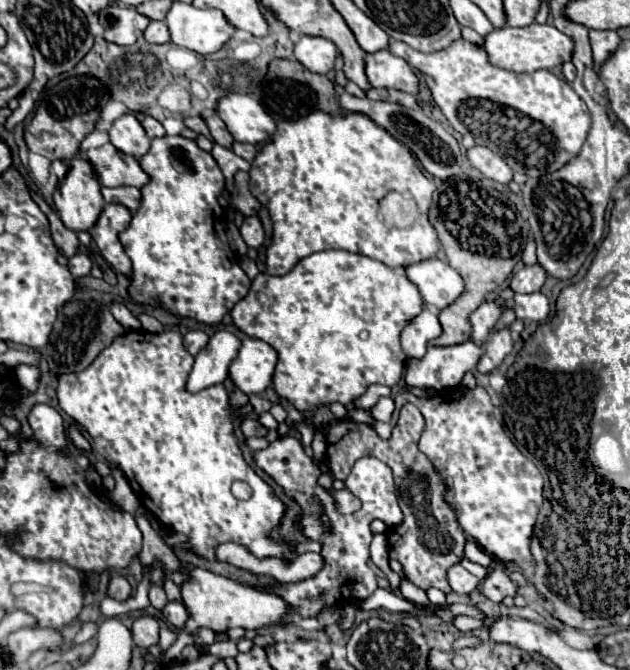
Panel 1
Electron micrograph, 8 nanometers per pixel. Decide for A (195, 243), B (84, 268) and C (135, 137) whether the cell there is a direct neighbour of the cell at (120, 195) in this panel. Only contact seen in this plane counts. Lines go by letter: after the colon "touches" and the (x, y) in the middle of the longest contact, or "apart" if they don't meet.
A: touches (139, 201)
B: apart
C: apart

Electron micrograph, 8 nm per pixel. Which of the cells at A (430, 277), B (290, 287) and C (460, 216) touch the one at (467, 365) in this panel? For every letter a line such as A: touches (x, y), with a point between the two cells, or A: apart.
A: apart
B: touches (405, 368)
C: touches (450, 344)

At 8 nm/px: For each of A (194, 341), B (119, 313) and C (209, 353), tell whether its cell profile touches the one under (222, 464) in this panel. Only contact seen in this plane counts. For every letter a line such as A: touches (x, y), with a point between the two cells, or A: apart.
A: touches (184, 346)
B: touches (134, 330)
C: touches (200, 390)

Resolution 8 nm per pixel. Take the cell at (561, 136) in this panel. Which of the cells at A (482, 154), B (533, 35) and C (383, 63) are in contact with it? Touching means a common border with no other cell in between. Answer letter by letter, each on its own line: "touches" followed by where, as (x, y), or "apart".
A: touches (497, 154)
B: touches (510, 70)
C: touches (401, 58)

